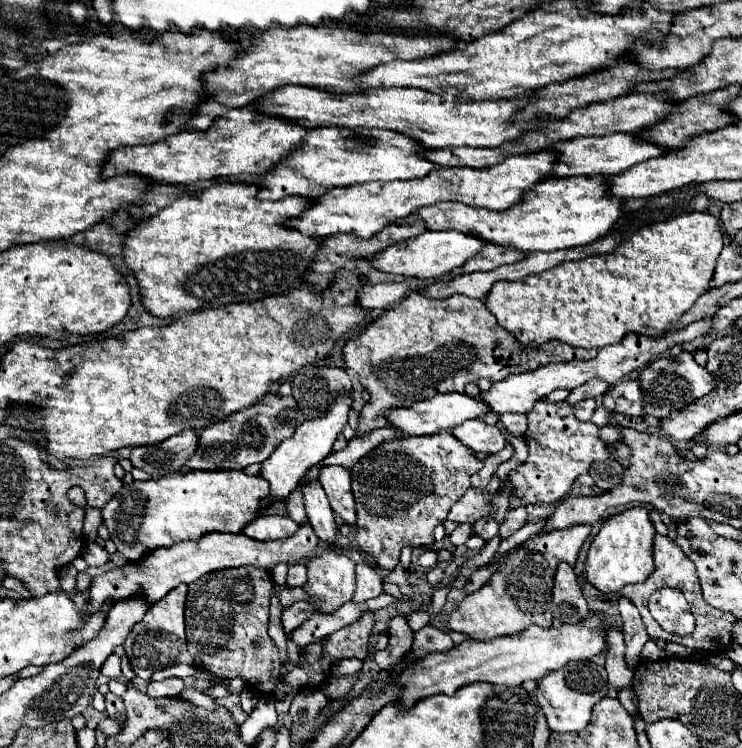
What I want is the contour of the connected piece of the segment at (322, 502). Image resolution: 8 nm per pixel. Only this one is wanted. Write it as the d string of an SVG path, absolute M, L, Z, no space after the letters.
M304 478L300 484L300 490L304 494L304 506L308 520L316 532L316 536L328 544L334 542L338 534L338 526L334 522L334 512L328 504L328 496L324 494L322 486L318 480L308 480Z

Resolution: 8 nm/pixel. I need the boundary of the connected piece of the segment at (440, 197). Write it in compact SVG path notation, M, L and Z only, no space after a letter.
M534 152L508 156L508 160L488 168L436 168L436 172L430 172L420 180L371 181L348 188L332 188L332 192L312 200L310 208L306 208L300 216L286 220L284 226L310 238L326 238L330 234L342 232L366 240L384 230L396 218L404 218L410 212L436 202L454 200L476 208L506 210L522 198L524 190L548 178L548 172L554 168L554 164L556 156L552 152Z

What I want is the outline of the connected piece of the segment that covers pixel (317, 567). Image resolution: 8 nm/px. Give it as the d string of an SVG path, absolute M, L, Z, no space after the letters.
M320 552L316 558L306 562L306 570L308 570L308 580L304 582L302 590L310 596L312 606L318 612L332 614L342 604L352 600L354 590L356 590L356 582L354 582L354 562L348 556L334 554L334 552Z

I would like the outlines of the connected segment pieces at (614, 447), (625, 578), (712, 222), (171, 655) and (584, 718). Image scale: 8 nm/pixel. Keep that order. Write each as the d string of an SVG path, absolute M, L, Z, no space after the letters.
M615 442L608 445L608 449L612 452L612 458L618 462L626 469L630 466L631 450L628 446L618 446L625 445L623 442Z
M634 506L626 512L608 518L590 544L586 570L584 570L586 580L604 594L620 592L626 584L644 582L654 570L654 560L652 560L654 536L656 530L648 520L648 512L642 506Z
M686 212L670 220L638 228L634 236L622 240L614 252L588 256L578 262L562 262L546 272L530 274L516 282L496 282L484 304L522 346L538 348L548 340L558 340L574 348L602 348L618 344L626 334L660 334L672 322L680 320L688 308L708 290L724 234L718 218L710 212Z
M180 584L174 590L170 590L158 604L154 604L144 620L140 620L132 632L128 634L128 638L124 640L124 650L126 656L132 664L132 670L138 678L142 680L150 680L154 670L166 668L166 666L174 666L174 664L194 664L192 656L186 650L186 634L184 634L184 602L186 602L186 592L188 586Z
M590 660L568 662L564 668L550 672L538 682L536 700L544 710L550 732L580 732L590 722L592 708L608 694L608 676L604 666Z

